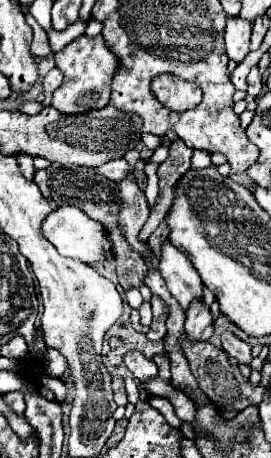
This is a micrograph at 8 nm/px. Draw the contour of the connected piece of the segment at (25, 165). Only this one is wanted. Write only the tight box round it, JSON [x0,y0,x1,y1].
[17,155,35,179]

